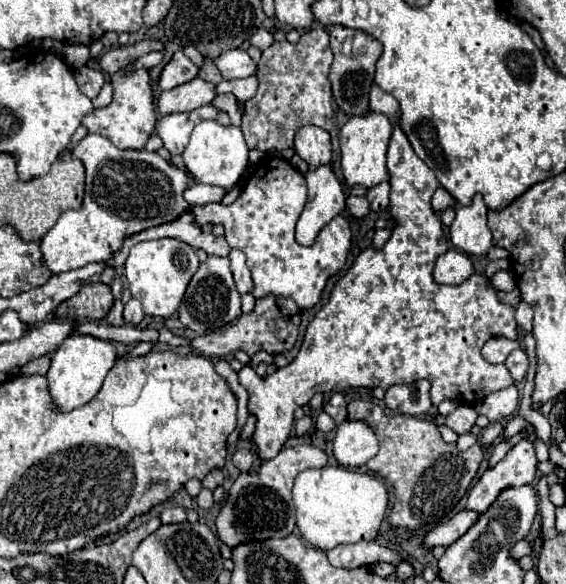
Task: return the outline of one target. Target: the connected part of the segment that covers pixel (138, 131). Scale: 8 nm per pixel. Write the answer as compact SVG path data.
M146 69L134 71L130 77L126 77L122 71L112 75L114 85L114 101L108 107L94 109L82 119L82 125L88 127L88 133L98 133L110 139L118 149L144 149L154 125L156 125L156 113L154 113L154 95L152 95L152 83Z

